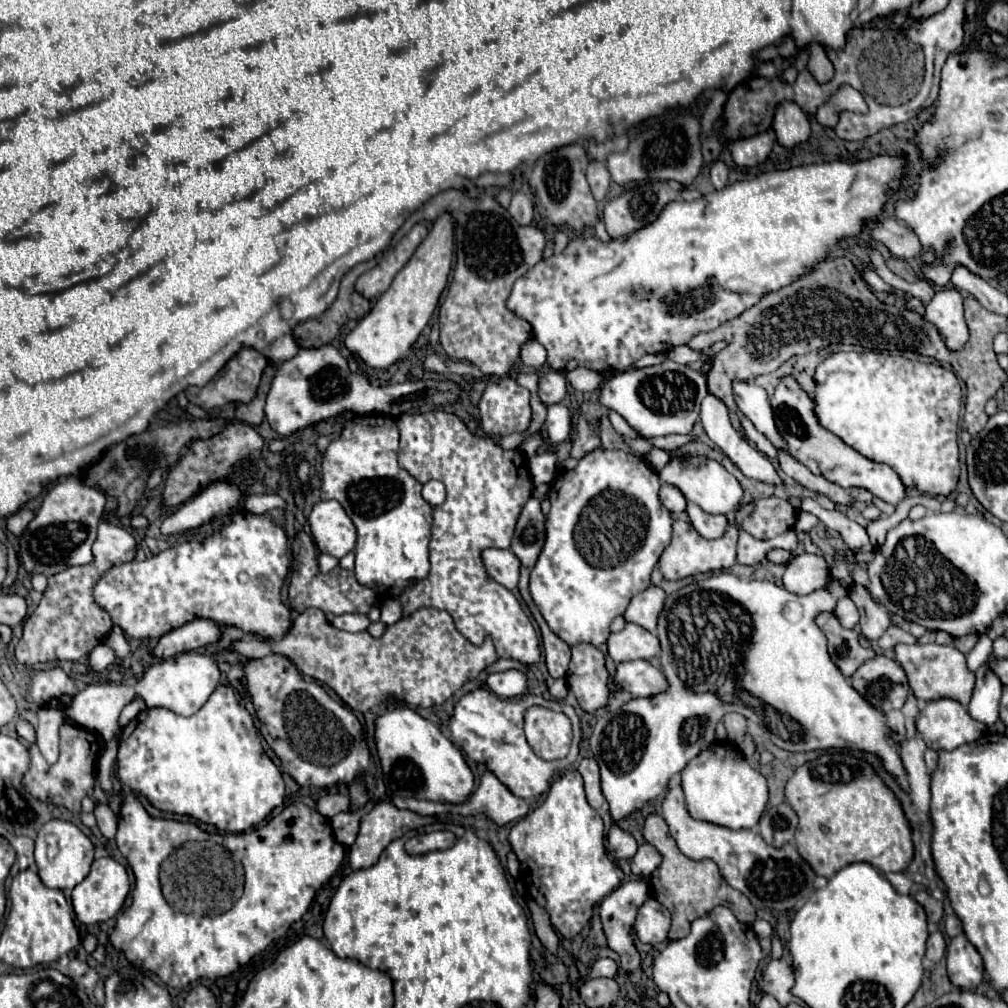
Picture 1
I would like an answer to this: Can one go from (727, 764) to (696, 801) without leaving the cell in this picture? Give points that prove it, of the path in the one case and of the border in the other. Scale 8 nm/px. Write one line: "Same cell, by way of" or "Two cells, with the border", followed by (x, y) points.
Same cell, by way of (714, 801)

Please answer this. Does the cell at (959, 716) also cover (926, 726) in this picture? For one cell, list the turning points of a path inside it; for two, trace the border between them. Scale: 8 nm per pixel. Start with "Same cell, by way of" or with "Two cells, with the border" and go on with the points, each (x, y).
Same cell, by way of (944, 728)

